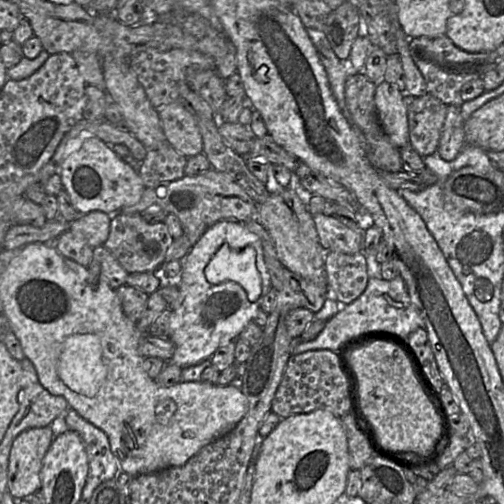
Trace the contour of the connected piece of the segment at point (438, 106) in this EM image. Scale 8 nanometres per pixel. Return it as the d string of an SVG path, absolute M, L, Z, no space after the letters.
M429 93L420 97L404 94L403 101L407 108L410 145L422 157L435 153L439 146L439 140L444 126L448 105Z

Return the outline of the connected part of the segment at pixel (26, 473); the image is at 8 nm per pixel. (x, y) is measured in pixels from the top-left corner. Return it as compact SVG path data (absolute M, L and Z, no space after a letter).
M50 426L21 432L12 444L9 456L7 490L15 500L28 498L41 488L43 459L53 441Z

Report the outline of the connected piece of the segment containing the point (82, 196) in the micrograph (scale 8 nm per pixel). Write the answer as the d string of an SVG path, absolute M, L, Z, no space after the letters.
M87 131L81 132L68 141L59 175L63 189L69 194L72 206L79 215L86 215L93 211L101 211L108 215L120 213L122 208L138 203L146 188L139 173L121 160L103 141Z

